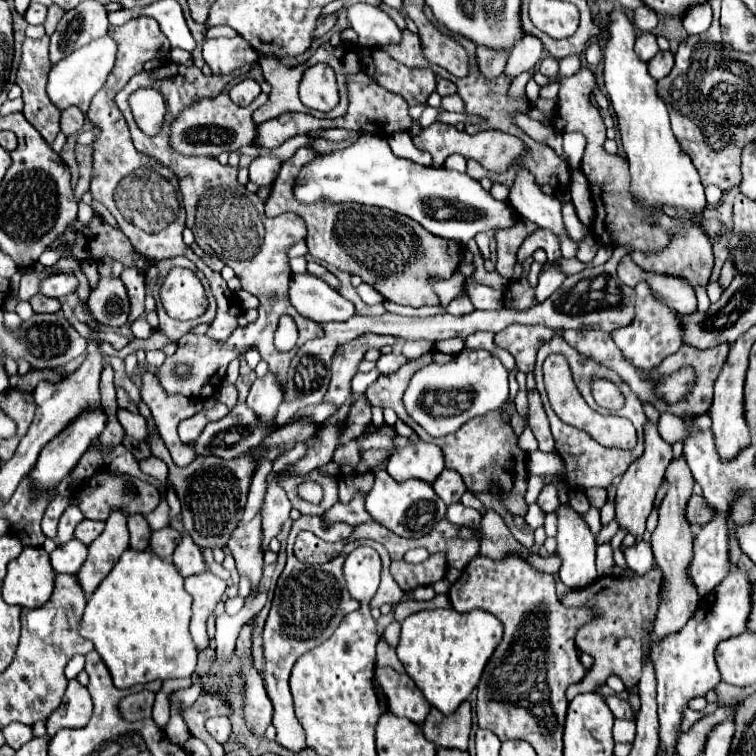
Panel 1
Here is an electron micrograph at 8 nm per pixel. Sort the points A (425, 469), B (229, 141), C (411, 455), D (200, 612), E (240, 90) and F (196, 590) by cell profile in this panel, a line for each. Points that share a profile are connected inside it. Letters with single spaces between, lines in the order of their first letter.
A C
B
D F
E

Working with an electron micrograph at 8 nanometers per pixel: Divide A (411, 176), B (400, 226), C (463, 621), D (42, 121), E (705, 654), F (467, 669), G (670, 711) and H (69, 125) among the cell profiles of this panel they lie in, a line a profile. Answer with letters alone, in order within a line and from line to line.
A
B
C F
D
E G
H

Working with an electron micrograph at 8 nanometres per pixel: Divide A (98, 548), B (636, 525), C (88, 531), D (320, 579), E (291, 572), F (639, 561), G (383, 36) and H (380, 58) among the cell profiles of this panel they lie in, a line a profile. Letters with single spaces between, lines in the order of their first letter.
A
B
C
D E
F
G
H

